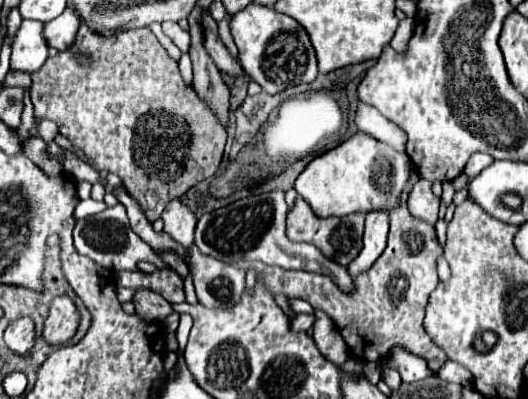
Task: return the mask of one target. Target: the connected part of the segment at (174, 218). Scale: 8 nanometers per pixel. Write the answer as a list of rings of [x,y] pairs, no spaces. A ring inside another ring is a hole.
[[[176,198],[170,200],[168,206],[164,208],[162,220],[164,232],[188,252],[192,248],[190,244],[194,244],[194,228],[196,228],[196,216],[192,214],[192,210]]]

